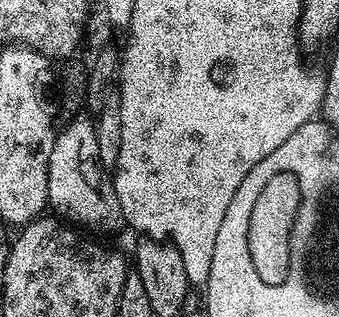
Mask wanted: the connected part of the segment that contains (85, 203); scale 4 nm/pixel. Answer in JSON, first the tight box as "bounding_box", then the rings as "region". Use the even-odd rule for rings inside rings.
{"bounding_box":[48,119,124,231],"region":[[[90,119],[70,120],[57,134],[48,161],[48,206],[70,224],[97,231],[115,231],[124,226],[119,197],[112,178],[102,167],[96,124]]]}

